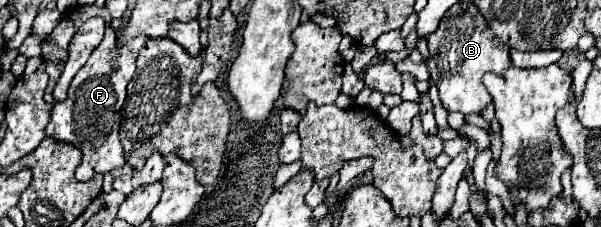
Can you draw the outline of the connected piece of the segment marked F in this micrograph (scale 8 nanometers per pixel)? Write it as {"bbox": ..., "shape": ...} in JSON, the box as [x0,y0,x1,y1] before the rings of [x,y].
{"bbox":[46,26,148,182],"shape":[[[106,26],[102,44],[98,44],[98,48],[90,54],[86,66],[82,66],[72,80],[72,84],[68,88],[66,106],[52,108],[52,116],[46,126],[46,134],[60,142],[70,142],[80,148],[82,162],[76,170],[76,178],[82,182],[90,180],[98,172],[104,174],[104,172],[110,172],[110,170],[126,164],[124,148],[118,138],[120,110],[122,110],[122,104],[126,98],[126,84],[134,76],[138,52],[146,42],[148,42],[148,38],[138,36],[120,48],[114,30],[110,26]]]}

